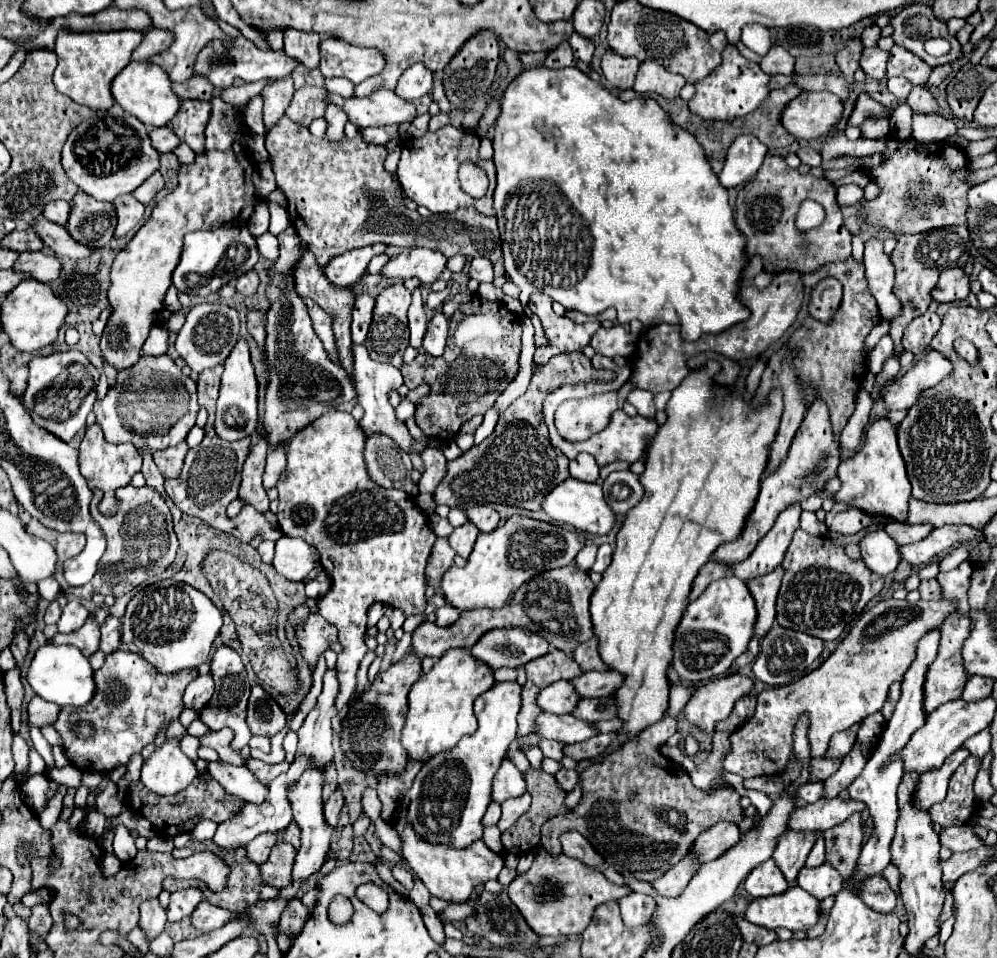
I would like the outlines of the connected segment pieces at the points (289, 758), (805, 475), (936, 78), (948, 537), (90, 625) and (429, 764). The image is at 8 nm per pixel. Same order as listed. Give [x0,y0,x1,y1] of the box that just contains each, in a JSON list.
[[283,730,298,764],[713,396,841,564],[929,64,951,88],[899,524,981,568],[51,618,99,656],[397,682,521,848]]

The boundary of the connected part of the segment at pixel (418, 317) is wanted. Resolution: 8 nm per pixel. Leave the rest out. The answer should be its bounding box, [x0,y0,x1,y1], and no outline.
[409,288,425,348]

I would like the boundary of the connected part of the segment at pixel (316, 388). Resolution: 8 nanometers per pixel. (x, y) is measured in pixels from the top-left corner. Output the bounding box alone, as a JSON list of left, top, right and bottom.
[265,226,357,444]

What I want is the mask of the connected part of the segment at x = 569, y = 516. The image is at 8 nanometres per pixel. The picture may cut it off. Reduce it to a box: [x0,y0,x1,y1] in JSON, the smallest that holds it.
[541,478,615,534]

